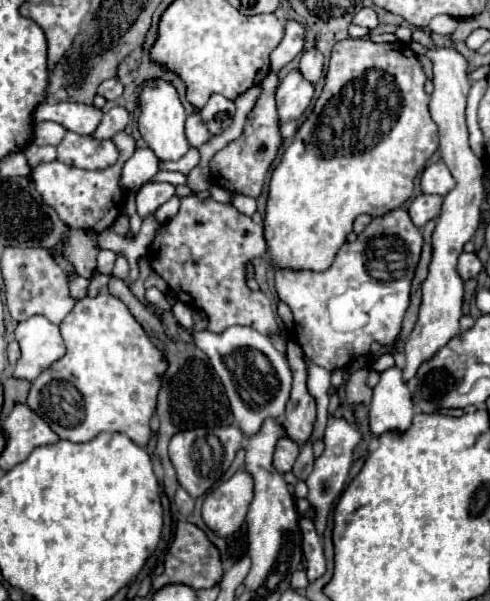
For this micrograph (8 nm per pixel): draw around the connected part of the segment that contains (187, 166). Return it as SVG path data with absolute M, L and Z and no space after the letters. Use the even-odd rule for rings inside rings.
M189 148L189 152L181 160L177 160L177 162L161 162L159 168L161 170L173 170L173 172L189 174L197 164L199 164L199 150Z

